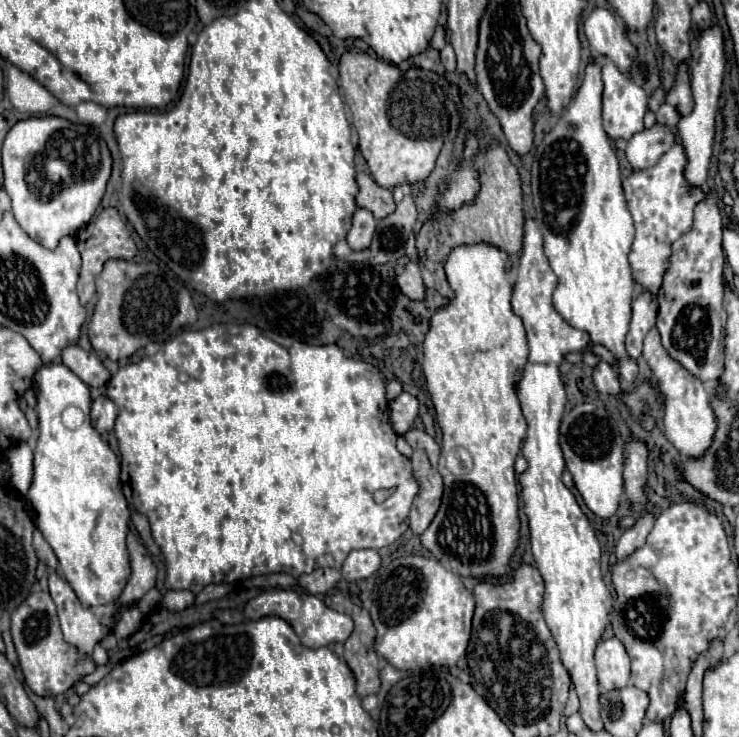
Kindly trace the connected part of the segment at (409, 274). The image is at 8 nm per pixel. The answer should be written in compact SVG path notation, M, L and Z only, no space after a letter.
M409 262L403 270L403 274L397 276L397 284L405 296L411 300L421 300L425 296L425 286L421 278L421 268L417 262Z

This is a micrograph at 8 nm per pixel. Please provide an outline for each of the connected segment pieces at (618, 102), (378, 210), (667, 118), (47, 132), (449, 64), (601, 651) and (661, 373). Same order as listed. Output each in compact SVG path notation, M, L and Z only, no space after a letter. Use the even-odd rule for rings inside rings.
M593 56L593 62L601 68L603 76L603 128L609 138L625 138L629 140L633 134L643 130L643 116L647 112L647 94L643 88L639 88L629 76L617 70L617 66L607 56Z
M367 172L357 174L357 204L369 212L373 212L375 218L385 218L395 210L393 194L391 190L379 186Z
M663 104L659 110L657 110L657 122L659 124L665 124L665 126L677 126L677 122L679 122L679 114L677 114L677 110L673 108L673 106L669 106L669 104Z
M57 116L27 118L17 122L3 142L3 188L11 198L13 216L35 242L49 250L55 250L59 238L73 236L87 226L105 194L109 176L111 156L93 126L73 124ZM33 174L53 184L47 198L33 186Z
M447 42L447 46L441 50L441 62L445 66L445 70L449 72L455 72L457 70L457 64L455 64L455 52L453 52L453 46Z
M613 636L605 638L597 644L595 650L595 666L597 666L597 678L599 684L605 690L623 688L629 682L629 656L625 652L625 646Z
M651 328L645 336L643 358L647 360L661 396L665 398L665 414L663 414L663 432L667 440L681 452L681 456L701 456L713 442L713 434L717 430L713 408L709 406L709 394L699 378L683 370L679 362L675 362L667 350L663 350L657 328Z

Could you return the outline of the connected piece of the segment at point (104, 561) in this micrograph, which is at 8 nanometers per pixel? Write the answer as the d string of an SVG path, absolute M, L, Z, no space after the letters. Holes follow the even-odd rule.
M45 364L35 372L37 384L37 418L39 418L39 438L35 446L35 476L33 484L27 492L27 502L35 512L35 526L41 530L43 538L53 548L55 556L59 558L63 576L75 590L77 598L85 608L99 606L105 602L115 600L129 574L129 552L125 546L127 536L127 522L129 522L129 506L121 492L119 482L119 460L111 446L101 438L101 434L93 428L90 418L91 394L90 388L77 378L65 364ZM66 409L82 410L85 421L79 427L70 429L63 426L61 414Z

